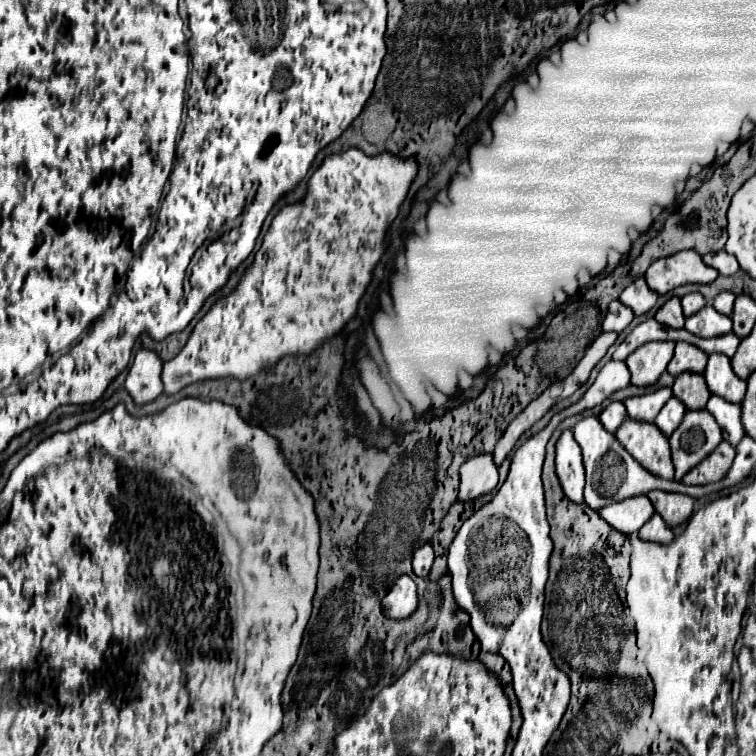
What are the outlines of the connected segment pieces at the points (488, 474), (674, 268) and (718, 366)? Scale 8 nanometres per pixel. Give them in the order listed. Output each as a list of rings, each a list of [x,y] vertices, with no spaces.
[[[482,453],[478,457],[468,459],[460,467],[460,501],[476,499],[498,485],[498,467],[492,459],[492,453]]]
[[[678,251],[668,259],[658,259],[646,271],[646,283],[658,293],[666,293],[686,283],[712,283],[718,273],[702,261],[698,251]]]
[[[710,355],[704,377],[706,377],[708,389],[714,395],[720,395],[732,403],[740,403],[744,399],[744,391],[748,385],[744,379],[734,375],[732,363],[726,355]]]

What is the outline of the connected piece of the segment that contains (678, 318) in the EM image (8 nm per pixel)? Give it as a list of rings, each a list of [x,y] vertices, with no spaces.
[[[672,297],[670,301],[666,301],[658,309],[656,319],[668,327],[684,327],[684,313],[682,313],[682,305],[680,305],[680,297]]]

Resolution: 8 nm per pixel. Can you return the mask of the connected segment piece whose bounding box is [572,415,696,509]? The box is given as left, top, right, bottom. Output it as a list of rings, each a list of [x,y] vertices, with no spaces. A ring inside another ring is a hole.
[[[588,415],[582,421],[576,423],[574,431],[574,439],[576,443],[580,443],[582,447],[582,455],[584,455],[584,467],[586,467],[586,491],[584,491],[584,501],[592,507],[592,509],[600,509],[606,507],[614,501],[622,501],[634,495],[646,495],[652,489],[662,489],[662,491],[672,491],[672,493],[680,493],[684,491],[684,495],[690,495],[696,499],[696,485],[684,485],[682,481],[676,479],[660,479],[658,475],[652,475],[650,471],[646,471],[640,463],[636,463],[636,459],[632,459],[632,455],[628,455],[628,451],[624,451],[624,447],[620,447],[618,439],[614,433],[610,433],[598,419],[598,415]]]

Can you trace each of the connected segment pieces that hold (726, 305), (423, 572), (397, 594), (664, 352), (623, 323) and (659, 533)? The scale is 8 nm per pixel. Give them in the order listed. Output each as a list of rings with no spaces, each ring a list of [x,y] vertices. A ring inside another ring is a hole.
[[[720,293],[712,301],[712,307],[716,307],[716,311],[720,311],[720,313],[730,317],[732,315],[732,307],[734,307],[734,299],[736,299],[736,295],[732,295],[732,293]]]
[[[426,543],[422,545],[416,553],[414,553],[414,561],[412,561],[412,567],[414,567],[414,573],[418,577],[428,577],[428,571],[432,567],[432,561],[434,561],[434,551],[432,551],[432,545]]]
[[[400,575],[382,599],[384,613],[390,619],[404,619],[412,615],[416,611],[416,605],[418,605],[416,583],[408,575]]]
[[[668,341],[644,343],[644,347],[638,347],[632,355],[628,355],[626,365],[632,373],[632,383],[638,387],[656,383],[672,359],[674,345],[676,343]]]
[[[612,301],[608,307],[608,313],[604,315],[602,329],[620,333],[630,325],[632,319],[634,319],[634,313],[632,313],[632,309],[628,309],[628,305],[624,305],[620,301]]]
[[[654,513],[648,519],[648,523],[638,531],[638,537],[644,541],[650,541],[650,543],[662,543],[664,545],[664,543],[672,543],[674,533],[666,527],[664,519],[658,513]]]

